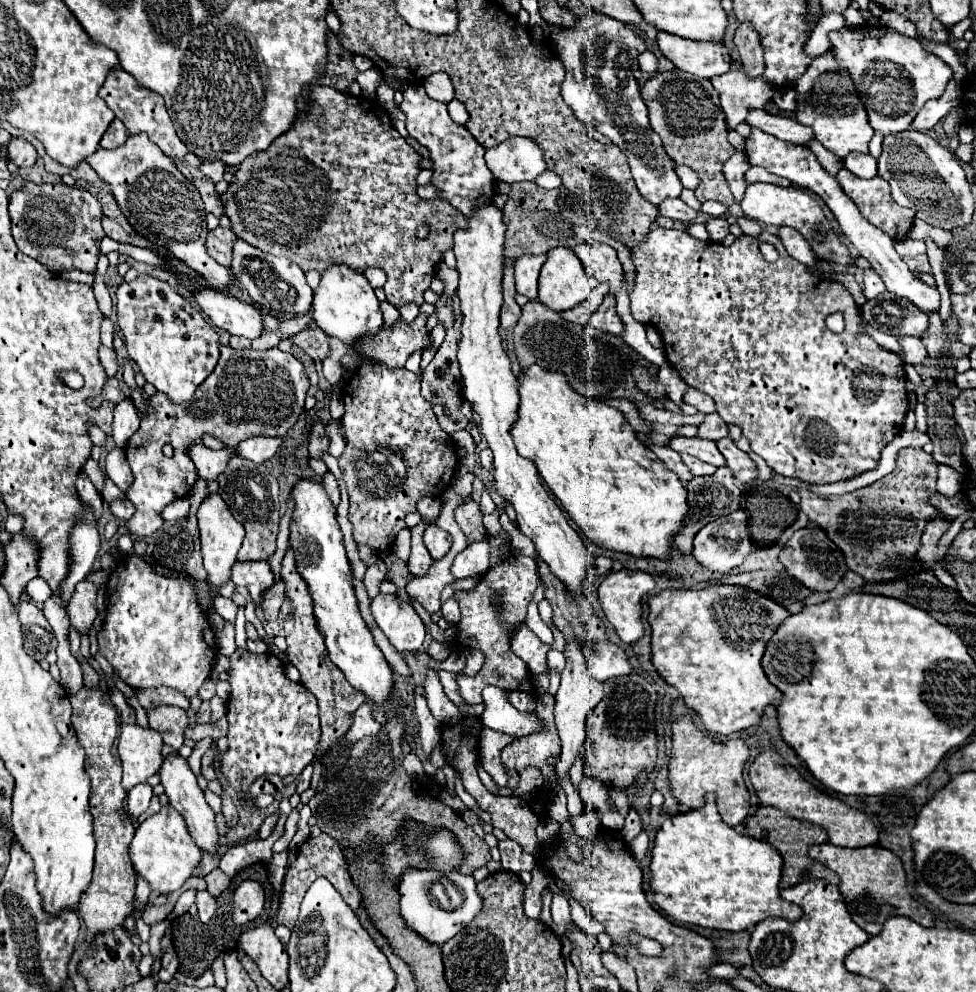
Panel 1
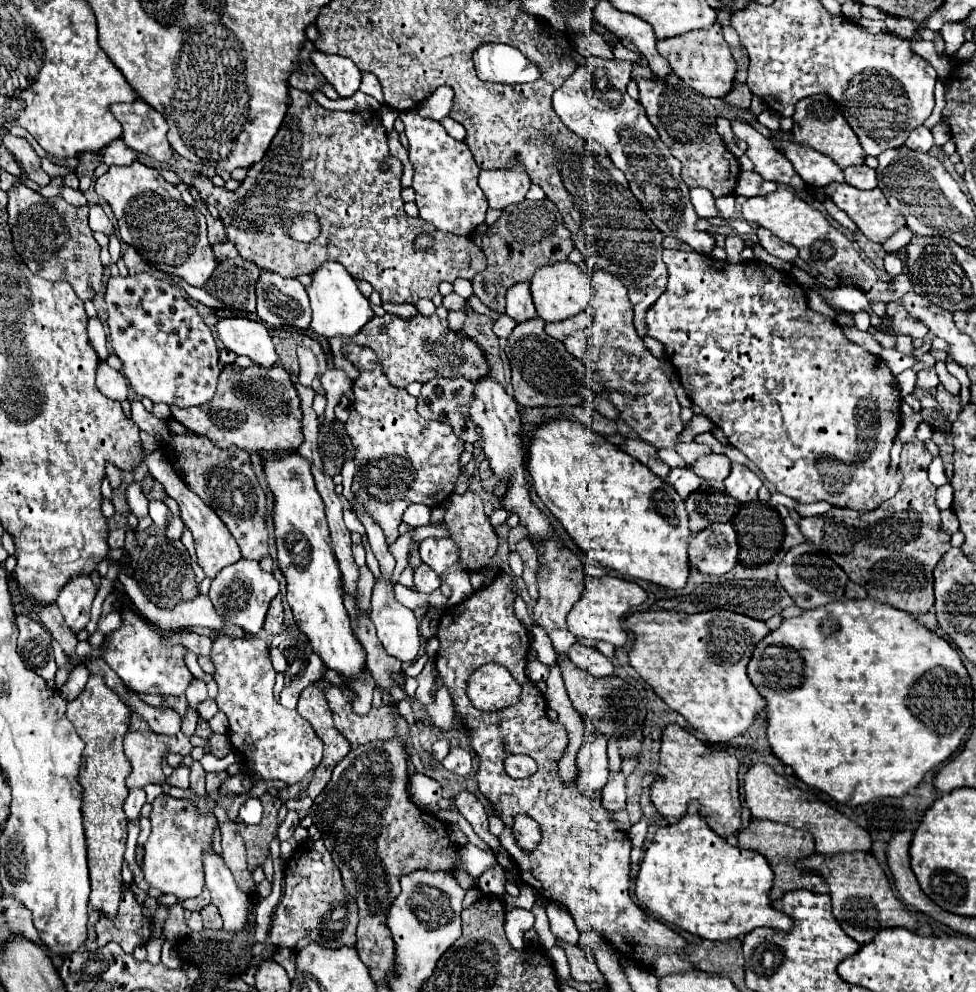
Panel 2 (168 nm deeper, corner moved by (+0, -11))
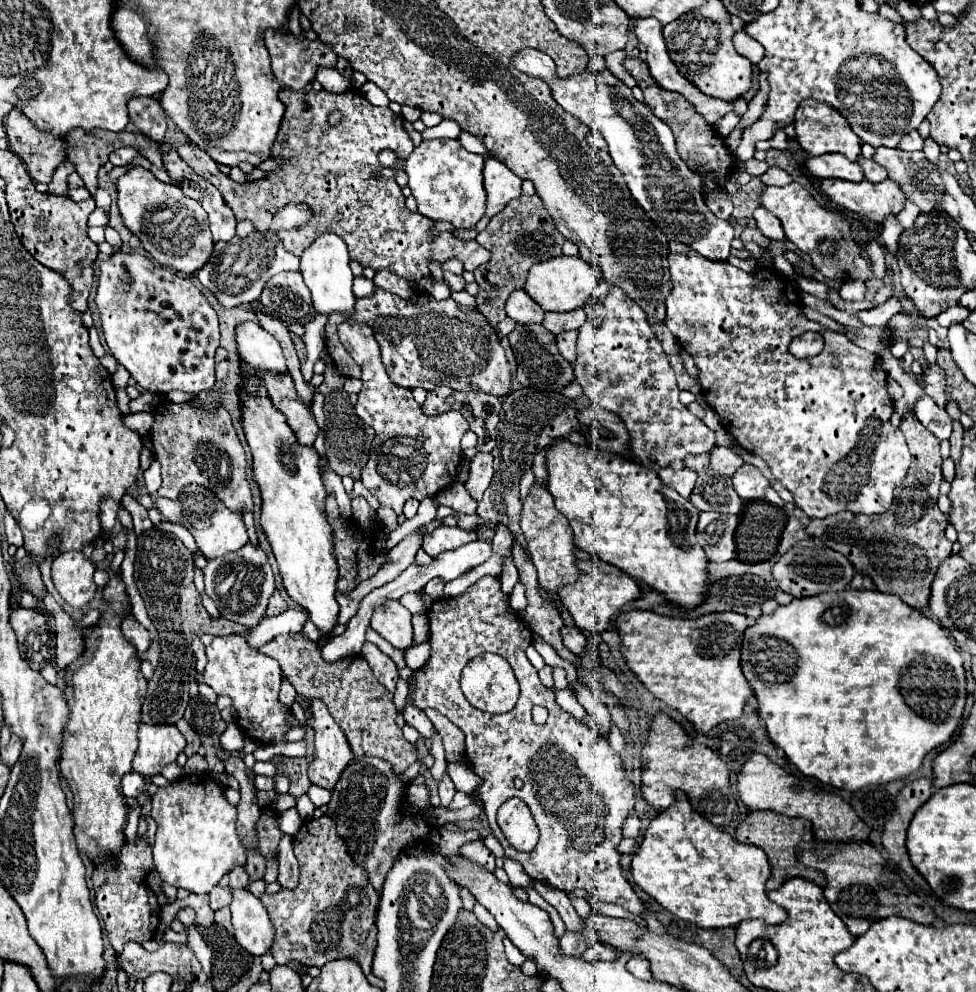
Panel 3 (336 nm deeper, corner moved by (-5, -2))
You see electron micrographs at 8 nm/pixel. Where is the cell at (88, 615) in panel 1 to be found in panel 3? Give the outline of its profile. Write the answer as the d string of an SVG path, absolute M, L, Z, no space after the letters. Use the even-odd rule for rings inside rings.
M63 552L53 558L51 580L67 604L85 608L85 604L97 594L93 572L95 566L83 556L83 552Z

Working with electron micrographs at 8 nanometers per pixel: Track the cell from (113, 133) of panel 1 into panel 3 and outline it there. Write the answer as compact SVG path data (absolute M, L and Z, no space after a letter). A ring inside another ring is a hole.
M119 148L119 150L115 150L115 152L109 156L109 162L111 162L113 166L125 166L125 164L129 164L135 156L137 156L135 150L131 150L131 148Z

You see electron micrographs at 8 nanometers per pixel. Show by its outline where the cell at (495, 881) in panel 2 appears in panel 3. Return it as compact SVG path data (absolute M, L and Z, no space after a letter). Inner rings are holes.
M481 842L469 844L469 846L465 848L465 852L463 852L463 854L467 854L473 862L481 864L481 866L483 866L483 868L487 868L489 872L493 872L493 870L495 870L495 856L491 854L491 850L489 850L485 844L481 844Z

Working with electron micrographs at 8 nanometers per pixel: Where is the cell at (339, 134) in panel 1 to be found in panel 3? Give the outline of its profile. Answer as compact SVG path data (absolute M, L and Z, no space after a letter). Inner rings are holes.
M283 88L279 92L279 100L285 104L285 116L273 148L273 158L285 162L285 166L271 172L269 178L237 184L225 176L215 160L211 160L211 156L207 156L207 152L197 144L185 142L177 148L179 156L199 176L219 188L237 220L251 220L257 230L265 232L271 216L275 216L285 204L307 204L313 218L299 230L279 232L287 252L301 256L303 248L307 248L315 236L333 232L345 240L349 256L363 268L371 266L373 270L389 270L409 282L417 282L429 274L427 264L431 260L445 262L447 258L457 258L463 262L465 270L473 272L491 258L491 252L475 240L465 242L455 238L451 232L431 238L429 228L433 226L433 220L427 220L405 206L405 196L395 182L395 174L401 170L403 156L411 152L413 142L403 128L403 118L389 106L369 104L355 88L343 94L329 94L325 90L303 94L301 90L291 92L289 88ZM333 110L343 114L341 124L335 128L327 122L327 116ZM381 150L397 152L397 162L391 168L383 168L379 164L377 154ZM373 172L379 172L381 178L373 178Z

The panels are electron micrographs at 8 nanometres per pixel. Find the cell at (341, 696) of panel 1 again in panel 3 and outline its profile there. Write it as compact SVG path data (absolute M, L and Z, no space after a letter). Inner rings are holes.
M321 700L311 702L311 712L315 724L315 752L309 764L309 780L321 788L333 790L347 764L353 760L351 746Z

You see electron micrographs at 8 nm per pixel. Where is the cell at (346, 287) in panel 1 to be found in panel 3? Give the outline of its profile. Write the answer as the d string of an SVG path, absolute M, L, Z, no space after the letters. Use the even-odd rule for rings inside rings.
M321 234L313 240L311 246L303 250L299 272L311 290L313 306L319 314L333 314L333 312L351 312L355 306L355 294L353 294L353 272L349 268L349 254L345 242L335 234Z

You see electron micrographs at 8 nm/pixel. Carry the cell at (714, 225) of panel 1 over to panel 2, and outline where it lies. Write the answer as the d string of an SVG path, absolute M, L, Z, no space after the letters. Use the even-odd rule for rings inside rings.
M738 235L726 237L724 251L728 253L728 261L730 261L730 263L738 263L738 261L740 261L740 251L742 251L742 247L744 247L742 237L738 237Z

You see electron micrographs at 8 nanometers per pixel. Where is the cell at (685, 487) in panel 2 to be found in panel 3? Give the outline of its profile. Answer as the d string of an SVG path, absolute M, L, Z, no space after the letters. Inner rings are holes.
M663 468L657 472L659 480L663 480L665 486L671 486L675 488L683 498L689 498L691 496L691 490L695 486L695 472L691 472L689 468L683 468L683 470L673 470L673 468Z

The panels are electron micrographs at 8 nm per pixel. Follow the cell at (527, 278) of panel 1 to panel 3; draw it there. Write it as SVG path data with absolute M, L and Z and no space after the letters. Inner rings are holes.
M515 290L507 304L505 304L507 316L513 318L517 324L537 324L543 320L543 308L539 304L535 304L535 300L531 300L523 290Z

